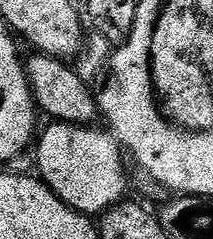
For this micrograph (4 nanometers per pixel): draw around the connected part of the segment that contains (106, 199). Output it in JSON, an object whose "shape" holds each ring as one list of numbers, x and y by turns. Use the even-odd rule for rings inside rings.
{"shape":[[60,122,48,126,50,128,40,133,35,144,35,172,64,204,85,216,97,218,108,208,114,208,126,199,125,164,121,161,121,152,116,142,107,133,96,132,93,126]]}

